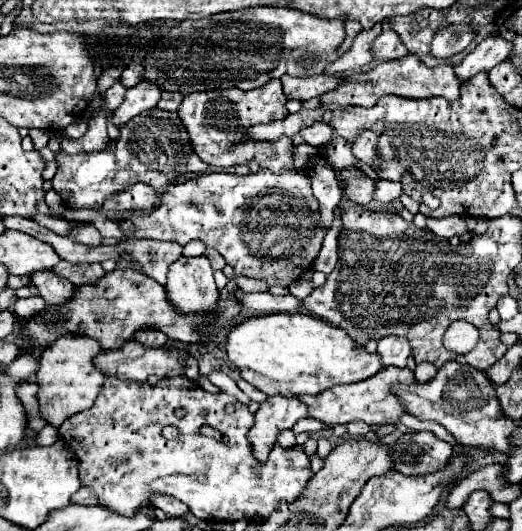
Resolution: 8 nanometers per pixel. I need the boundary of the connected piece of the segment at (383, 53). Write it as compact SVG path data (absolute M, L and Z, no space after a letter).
M385 20L385 28L381 32L381 36L377 36L371 44L371 54L375 60L397 60L407 56L407 48L401 44L399 36L389 28L387 20Z

